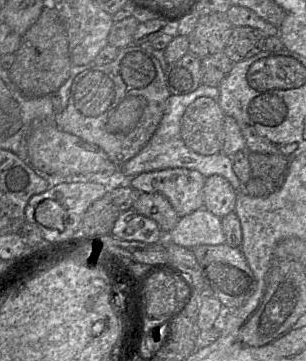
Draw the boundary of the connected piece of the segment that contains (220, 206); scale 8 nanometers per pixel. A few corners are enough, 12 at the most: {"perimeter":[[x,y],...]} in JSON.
{"perimeter":[[221,175],[205,179],[204,207],[235,211],[237,190]]}

